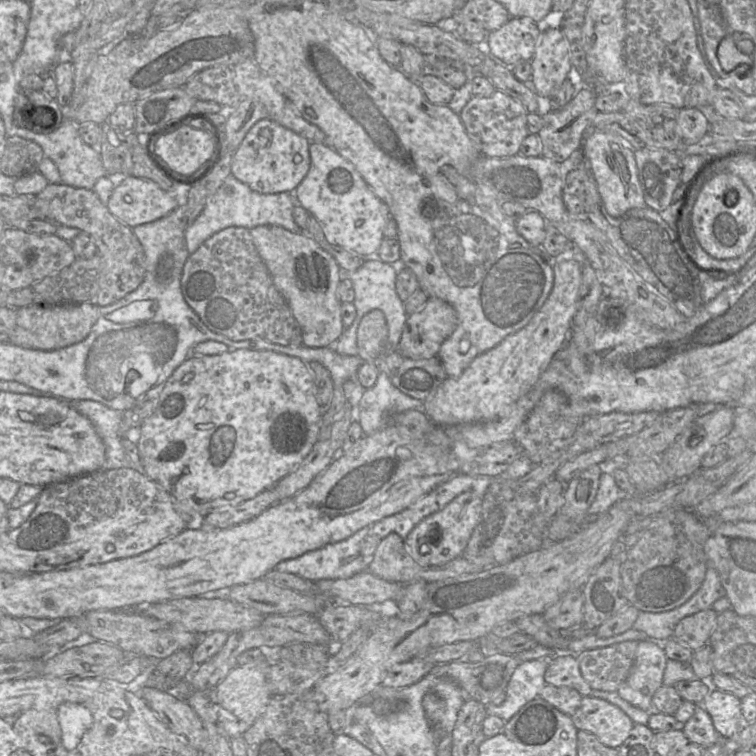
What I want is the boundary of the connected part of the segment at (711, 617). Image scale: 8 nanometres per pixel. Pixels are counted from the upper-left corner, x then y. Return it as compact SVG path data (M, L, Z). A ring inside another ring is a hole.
M712 608L682 618L675 626L673 638L696 651L706 645L716 626L717 615Z

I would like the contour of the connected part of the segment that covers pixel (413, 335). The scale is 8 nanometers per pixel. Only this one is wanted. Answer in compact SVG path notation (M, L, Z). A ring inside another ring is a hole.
M428 298L425 306L407 316L397 350L411 359L437 356L441 344L457 325L455 309L439 298Z

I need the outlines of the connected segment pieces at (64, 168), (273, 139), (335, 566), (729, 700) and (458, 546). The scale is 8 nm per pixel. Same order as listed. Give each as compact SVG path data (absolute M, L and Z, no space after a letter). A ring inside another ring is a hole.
M66 118L52 133L38 134L32 131L20 131L20 137L33 141L42 148L44 156L51 159L57 166L62 184L92 190L96 182L107 175L98 148L82 140L78 132L78 124L73 119Z
M268 118L261 119L251 127L234 152L231 162L231 174L258 193L293 193L308 173L310 167L309 145L310 142L306 138L281 126L277 122ZM295 154L301 156L299 163L294 162L293 157Z
M365 526L348 538L326 544L318 549L308 551L296 558L280 561L275 569L289 572L302 578L316 582L322 579L346 579L367 570L370 559L365 559L361 553L361 542L370 533L371 526Z
M712 689L700 705L710 715L714 728L722 738L732 738L744 725L741 699L730 693Z
M466 491L454 498L442 510L425 517L404 539L408 554L417 564L423 567L441 566L461 556L474 528L478 524L481 514L482 499L483 497L479 497L474 492ZM424 536L428 536L428 542L425 542L423 545L427 545L429 552L420 554L418 552L418 540Z

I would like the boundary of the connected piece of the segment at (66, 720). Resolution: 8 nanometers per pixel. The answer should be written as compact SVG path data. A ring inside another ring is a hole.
M65 702L58 708L58 720L62 731L62 745L73 750L93 723L88 708L81 704Z

